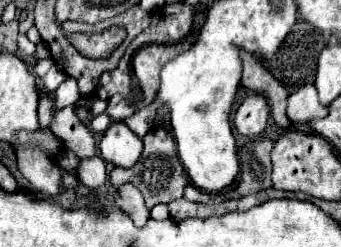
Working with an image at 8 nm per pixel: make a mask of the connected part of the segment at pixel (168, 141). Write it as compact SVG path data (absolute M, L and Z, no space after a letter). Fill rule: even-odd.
M154 128L144 136L144 152L140 156L140 160L136 162L134 168L130 170L122 170L122 168L114 168L110 172L110 182L112 186L120 188L122 184L130 182L136 184L140 188L140 192L144 194L146 206L152 210L156 204L168 204L180 196L184 196L184 188L190 184L186 170L182 168L180 158L176 156L176 142L174 136L164 130L164 128Z

